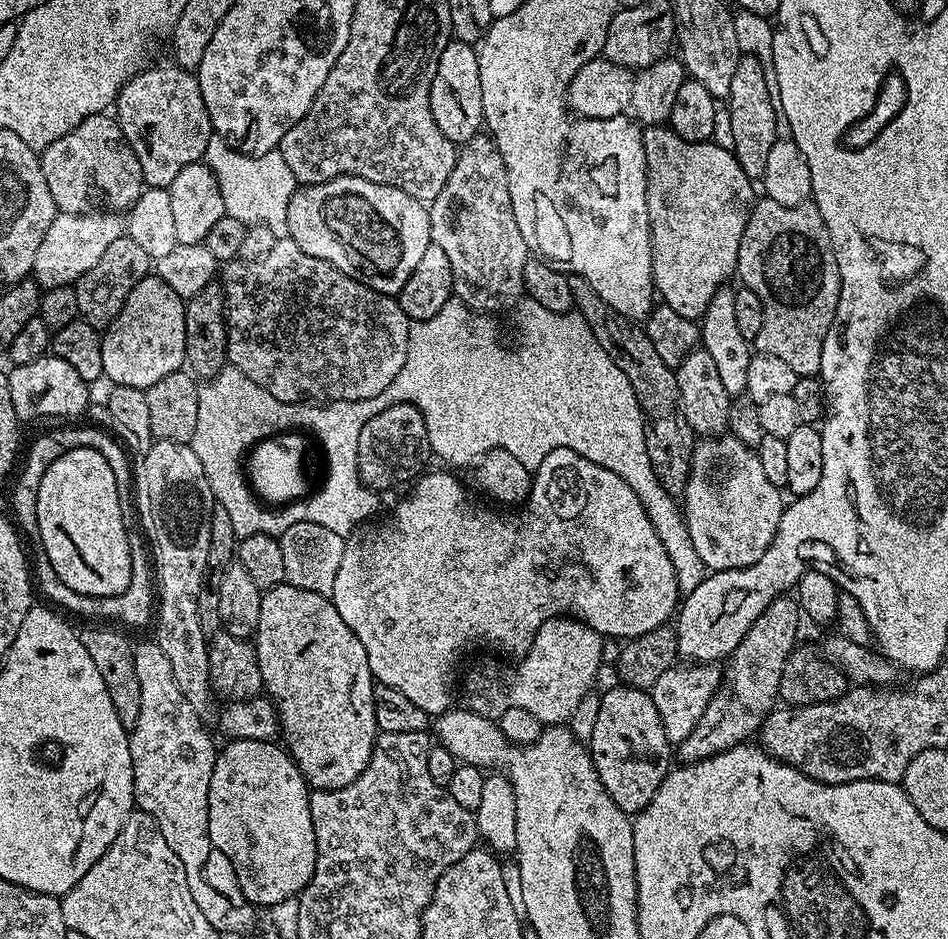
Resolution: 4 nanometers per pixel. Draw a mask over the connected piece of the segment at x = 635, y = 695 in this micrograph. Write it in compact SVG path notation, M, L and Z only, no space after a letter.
M619 687L600 696L590 751L598 778L610 798L624 812L639 814L668 775L668 759L674 756L674 748L666 738L658 706L654 706L651 695L642 688Z

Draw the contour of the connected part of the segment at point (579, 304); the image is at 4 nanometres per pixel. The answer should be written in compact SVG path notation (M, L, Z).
M569 275L568 281L575 311L588 323L594 338L598 338L602 350L610 354L618 370L622 370L622 374L630 378L630 386L634 386L634 394L644 412L646 450L650 454L654 474L673 498L679 497L688 487L692 449L698 443L698 436L692 431L690 422L686 422L674 369L662 362L658 350L654 350L654 342L650 342L647 331L637 321L627 320L609 304L602 302L602 298L598 298L598 290L594 290L594 286L586 282L586 278Z

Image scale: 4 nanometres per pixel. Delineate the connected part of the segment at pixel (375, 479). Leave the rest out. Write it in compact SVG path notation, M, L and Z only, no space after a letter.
M395 404L382 410L382 414L374 414L374 418L362 426L362 434L358 434L356 453L360 481L367 488L396 488L399 484L415 481L425 471L424 463L430 460L426 422L422 414L413 404Z

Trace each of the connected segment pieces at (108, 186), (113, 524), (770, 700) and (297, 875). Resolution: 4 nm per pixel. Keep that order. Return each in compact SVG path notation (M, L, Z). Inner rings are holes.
M99 112L74 126L72 132L62 134L58 142L50 142L50 146L43 148L39 153L42 174L50 189L50 198L54 198L60 212L78 214L103 210L124 214L138 202L146 187L142 165L121 140L115 115Z
M72 446L56 455L42 474L36 505L40 541L63 584L87 596L117 596L130 586L134 548L124 544L130 528L122 518L112 472L95 452Z
M791 595L780 596L774 602L770 602L770 606L766 606L766 610L752 624L746 638L742 638L732 655L727 657L728 669L723 669L720 688L714 694L714 698L710 698L710 706L706 706L702 718L698 718L698 726L694 726L694 730L690 730L690 734L686 734L686 738L682 738L678 745L678 756L681 756L684 764L696 764L700 760L722 754L734 746L751 741L759 733L764 719L777 707L780 700L782 670L785 660L793 648L797 647L796 631L800 628L800 620L802 621L800 605Z
M229 739L227 743L225 748L217 751L214 774L210 774L208 829L212 847L228 859L236 875L236 884L244 895L241 897L247 903L267 906L282 902L282 898L299 897L316 869L316 839L308 801L310 785L279 743L234 739Z

